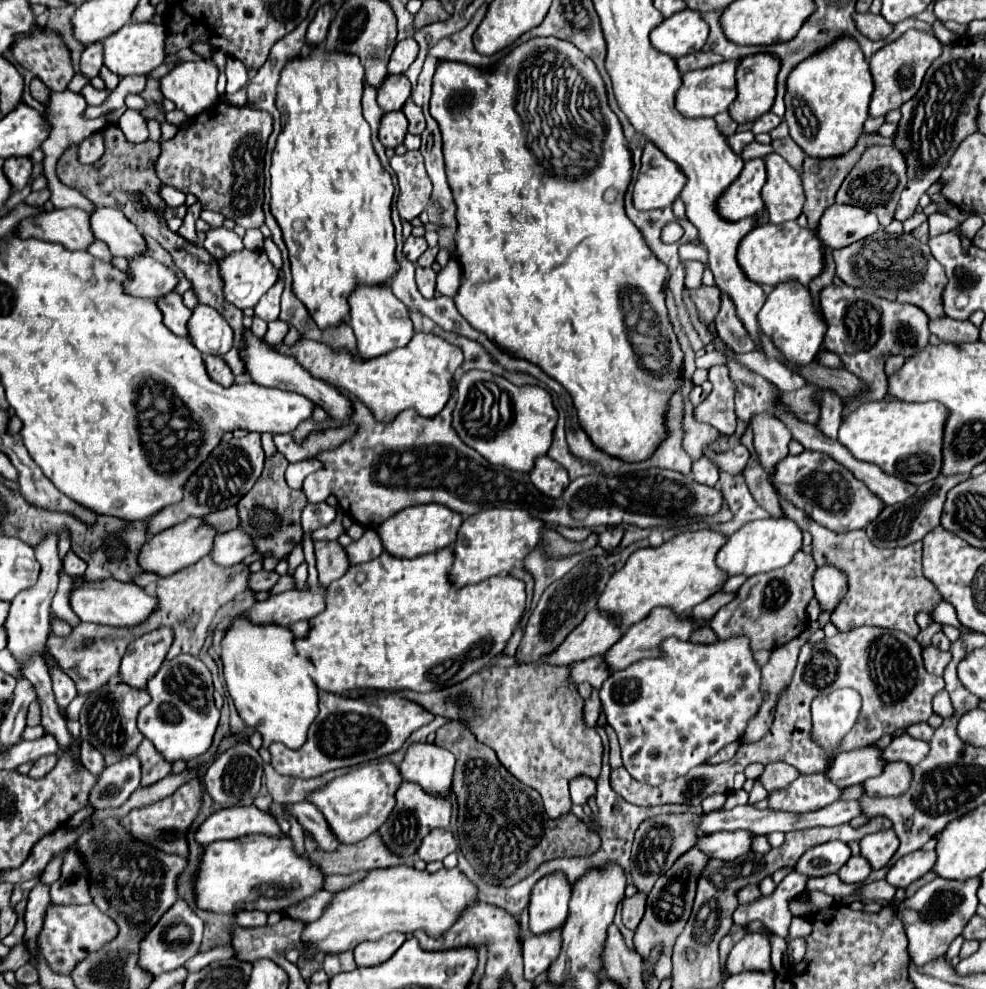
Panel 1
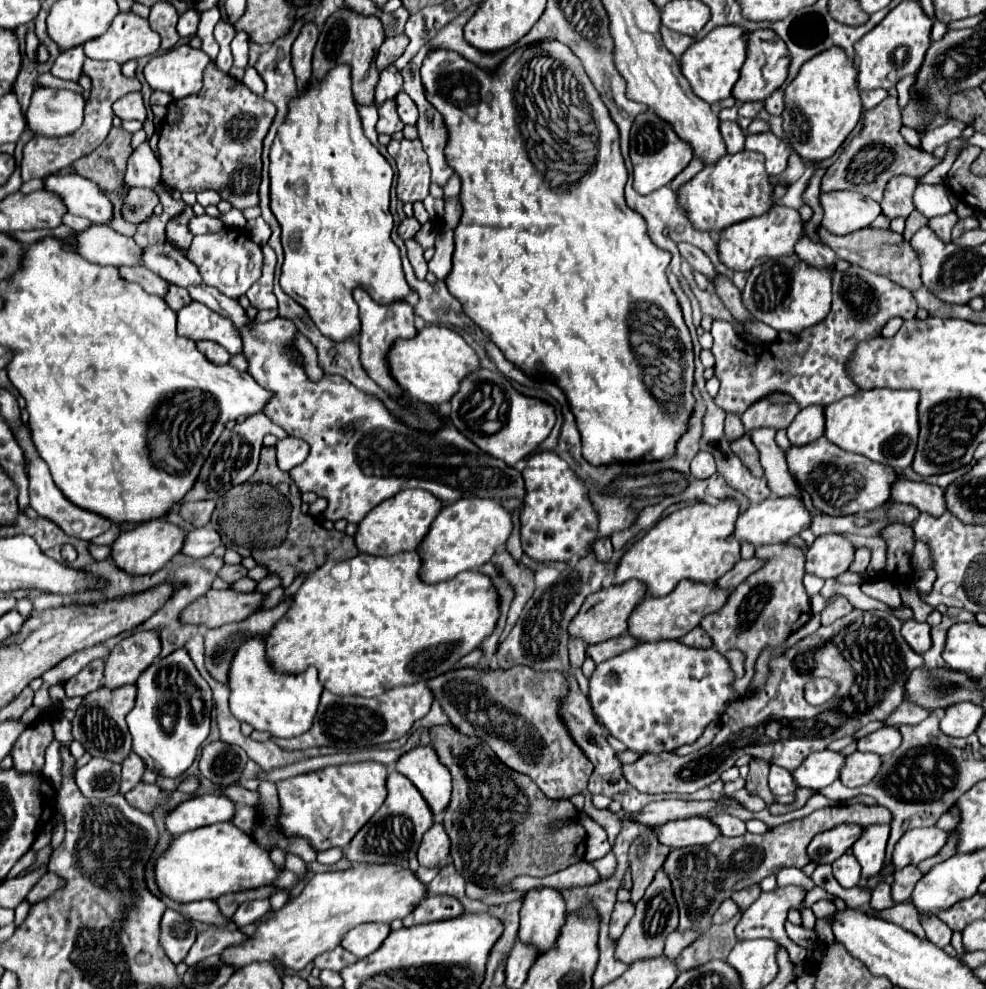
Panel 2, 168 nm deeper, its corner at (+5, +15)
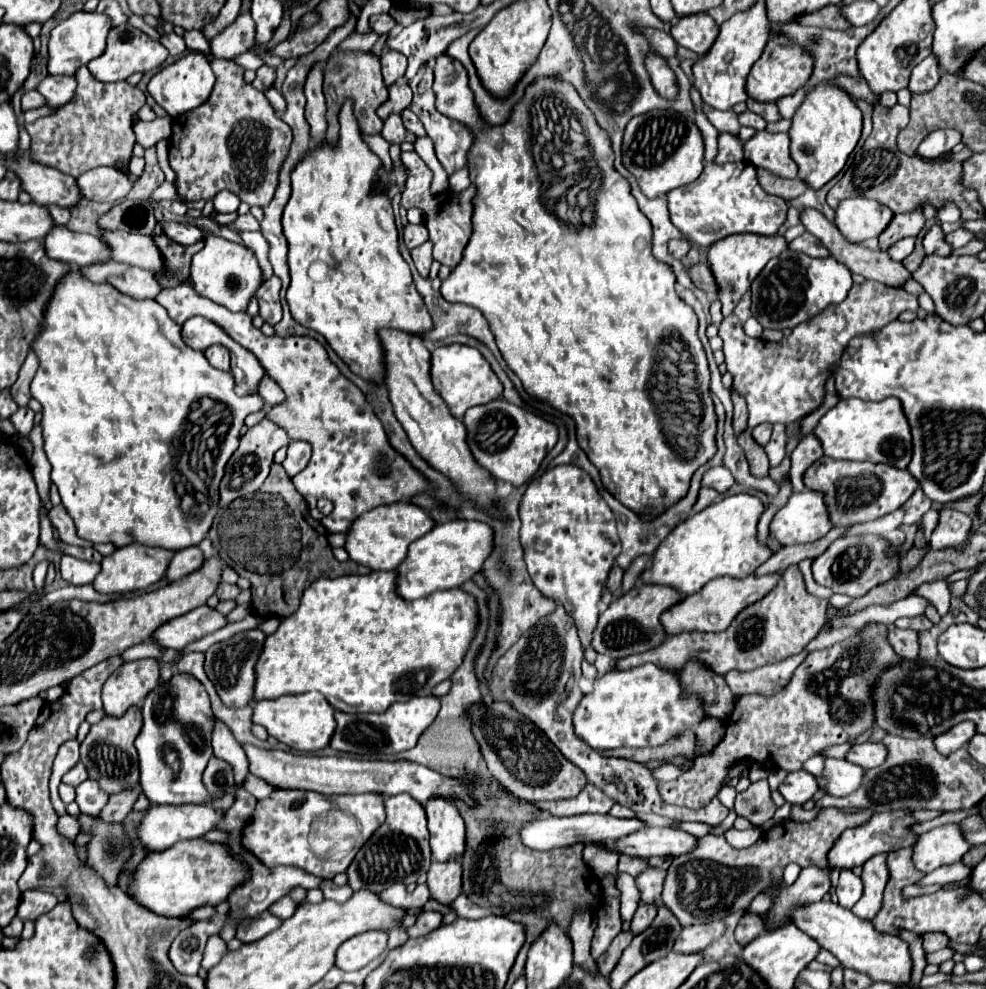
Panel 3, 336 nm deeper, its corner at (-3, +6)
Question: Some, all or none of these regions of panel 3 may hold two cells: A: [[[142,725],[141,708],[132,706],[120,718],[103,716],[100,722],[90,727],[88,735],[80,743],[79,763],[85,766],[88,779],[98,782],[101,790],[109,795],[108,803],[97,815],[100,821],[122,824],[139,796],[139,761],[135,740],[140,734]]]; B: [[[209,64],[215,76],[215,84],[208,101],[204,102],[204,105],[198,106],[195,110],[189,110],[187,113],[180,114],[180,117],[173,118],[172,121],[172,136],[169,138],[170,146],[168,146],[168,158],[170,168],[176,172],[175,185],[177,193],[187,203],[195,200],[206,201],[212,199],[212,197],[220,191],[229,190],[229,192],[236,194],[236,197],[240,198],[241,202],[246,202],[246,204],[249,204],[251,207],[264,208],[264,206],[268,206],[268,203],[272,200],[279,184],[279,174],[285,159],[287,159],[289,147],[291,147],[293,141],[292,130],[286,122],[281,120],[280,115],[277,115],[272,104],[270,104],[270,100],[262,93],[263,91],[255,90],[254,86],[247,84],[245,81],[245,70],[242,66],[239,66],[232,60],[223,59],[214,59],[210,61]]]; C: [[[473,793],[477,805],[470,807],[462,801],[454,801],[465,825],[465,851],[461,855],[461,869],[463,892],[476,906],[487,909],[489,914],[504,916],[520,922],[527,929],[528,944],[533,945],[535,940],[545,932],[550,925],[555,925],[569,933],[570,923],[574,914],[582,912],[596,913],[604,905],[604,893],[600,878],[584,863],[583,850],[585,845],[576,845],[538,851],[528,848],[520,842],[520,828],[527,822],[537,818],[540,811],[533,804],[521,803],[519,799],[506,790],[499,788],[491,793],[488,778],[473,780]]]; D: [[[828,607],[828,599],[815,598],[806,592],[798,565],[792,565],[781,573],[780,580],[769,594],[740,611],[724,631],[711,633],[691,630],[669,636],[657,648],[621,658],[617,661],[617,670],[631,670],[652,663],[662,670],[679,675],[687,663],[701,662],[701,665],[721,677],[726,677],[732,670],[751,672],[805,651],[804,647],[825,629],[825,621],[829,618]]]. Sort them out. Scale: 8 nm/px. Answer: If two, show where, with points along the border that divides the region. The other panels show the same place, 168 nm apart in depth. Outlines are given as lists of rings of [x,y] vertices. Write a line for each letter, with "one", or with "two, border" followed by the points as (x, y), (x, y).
A: two, border (138, 788), (123, 789), (109, 797)
B: one
C: one
D: one

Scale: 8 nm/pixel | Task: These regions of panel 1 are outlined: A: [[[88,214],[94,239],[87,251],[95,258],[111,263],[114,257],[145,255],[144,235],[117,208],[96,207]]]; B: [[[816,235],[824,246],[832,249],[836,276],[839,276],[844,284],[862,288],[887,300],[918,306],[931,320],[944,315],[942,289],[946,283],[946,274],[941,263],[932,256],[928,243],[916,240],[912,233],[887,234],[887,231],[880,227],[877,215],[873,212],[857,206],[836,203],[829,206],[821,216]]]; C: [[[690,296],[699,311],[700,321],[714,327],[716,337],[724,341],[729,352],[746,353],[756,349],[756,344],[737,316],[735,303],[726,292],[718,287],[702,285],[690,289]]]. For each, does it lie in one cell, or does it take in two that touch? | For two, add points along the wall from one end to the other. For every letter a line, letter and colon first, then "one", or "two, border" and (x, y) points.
A: two, border (94, 239), (99, 239), (108, 248), (113, 257)
B: two, border (880, 228), (849, 245), (832, 250)
C: two, border (721, 291), (719, 294), (719, 307), (713, 318), (713, 325)

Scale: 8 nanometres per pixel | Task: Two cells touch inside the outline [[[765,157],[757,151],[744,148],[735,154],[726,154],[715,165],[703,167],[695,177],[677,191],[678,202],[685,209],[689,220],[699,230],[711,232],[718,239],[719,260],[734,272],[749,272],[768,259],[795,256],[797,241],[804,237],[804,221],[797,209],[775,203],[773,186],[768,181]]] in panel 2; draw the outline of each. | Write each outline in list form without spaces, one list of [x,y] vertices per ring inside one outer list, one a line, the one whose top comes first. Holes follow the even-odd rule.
[[[744,148],[739,153],[724,155],[715,165],[703,167],[679,188],[678,202],[696,229],[717,236],[726,227],[760,216],[772,208],[775,201],[768,176],[764,155]]]
[[[775,203],[767,213],[726,227],[717,235],[719,260],[734,272],[749,272],[768,259],[795,256],[797,241],[806,235],[804,221],[798,212]]]

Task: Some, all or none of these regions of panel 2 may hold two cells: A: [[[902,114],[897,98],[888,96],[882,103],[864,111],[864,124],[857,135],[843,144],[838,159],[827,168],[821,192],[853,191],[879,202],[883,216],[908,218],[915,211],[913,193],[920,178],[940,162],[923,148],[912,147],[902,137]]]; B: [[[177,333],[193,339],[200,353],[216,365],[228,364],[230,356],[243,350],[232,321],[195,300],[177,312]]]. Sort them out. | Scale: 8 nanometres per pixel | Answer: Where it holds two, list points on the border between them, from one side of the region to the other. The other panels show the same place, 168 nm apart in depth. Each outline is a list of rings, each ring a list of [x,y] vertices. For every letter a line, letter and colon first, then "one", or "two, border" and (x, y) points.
A: two, border (918, 179), (906, 173), (894, 175), (885, 184), (881, 202)
B: two, border (196, 342), (202, 339), (217, 342), (230, 355)

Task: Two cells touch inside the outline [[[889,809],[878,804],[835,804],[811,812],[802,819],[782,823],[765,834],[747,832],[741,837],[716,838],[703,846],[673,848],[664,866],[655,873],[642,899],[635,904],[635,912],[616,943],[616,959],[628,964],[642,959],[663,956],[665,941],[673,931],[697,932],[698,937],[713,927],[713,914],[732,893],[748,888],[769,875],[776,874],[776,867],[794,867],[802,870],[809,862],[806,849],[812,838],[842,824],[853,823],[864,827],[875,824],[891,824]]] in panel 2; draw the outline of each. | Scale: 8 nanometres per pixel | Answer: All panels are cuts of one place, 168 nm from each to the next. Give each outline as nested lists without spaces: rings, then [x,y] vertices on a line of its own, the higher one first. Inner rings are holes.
[[[835,804],[813,811],[802,819],[794,819],[790,823],[770,828],[765,834],[747,832],[741,837],[720,836],[708,845],[673,848],[668,858],[665,858],[663,867],[672,882],[674,897],[679,907],[677,931],[694,930],[698,937],[701,937],[713,927],[713,914],[718,910],[718,906],[731,898],[735,891],[748,888],[752,884],[760,884],[765,877],[776,874],[776,867],[802,870],[809,862],[806,849],[816,834],[842,824],[853,823],[863,828],[867,825],[891,824],[891,821],[890,810],[878,804]]]
[[[662,866],[655,873],[654,880],[648,885],[642,899],[635,904],[635,912],[624,928],[616,943],[616,959],[628,964],[642,959],[663,956],[665,941],[679,925],[679,907],[676,903],[672,882]]]

